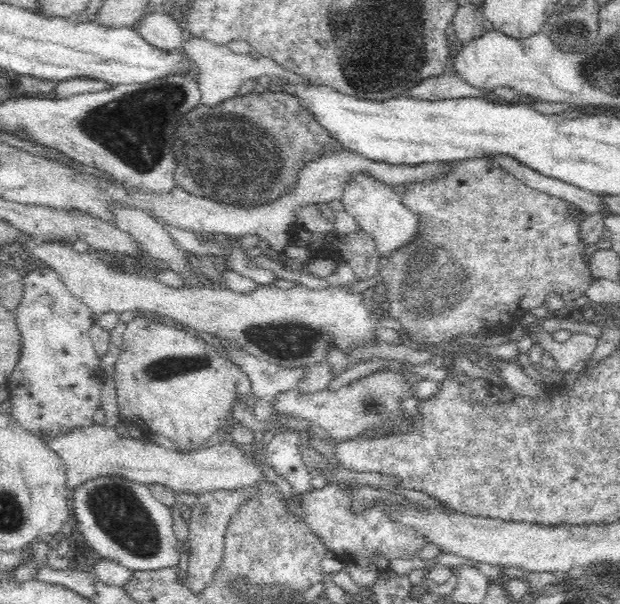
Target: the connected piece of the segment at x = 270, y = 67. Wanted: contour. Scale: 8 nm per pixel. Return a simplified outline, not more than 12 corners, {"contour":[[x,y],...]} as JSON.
{"contour":[[187,35],[201,104],[231,99],[247,79],[314,83],[274,59]]}

